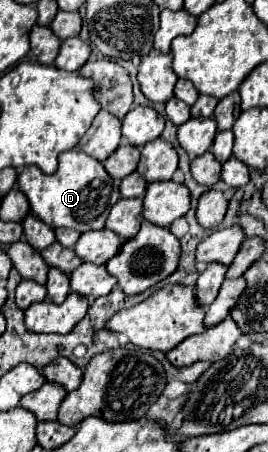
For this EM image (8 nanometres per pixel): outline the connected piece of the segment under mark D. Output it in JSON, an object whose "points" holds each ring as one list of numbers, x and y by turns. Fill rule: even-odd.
{"points":[[66,150,54,174,44,174,38,166,24,166,18,174,18,188,26,194,32,212,52,228,74,228,78,232,102,230,110,208,122,198,120,182,114,180,104,166,82,150]]}

